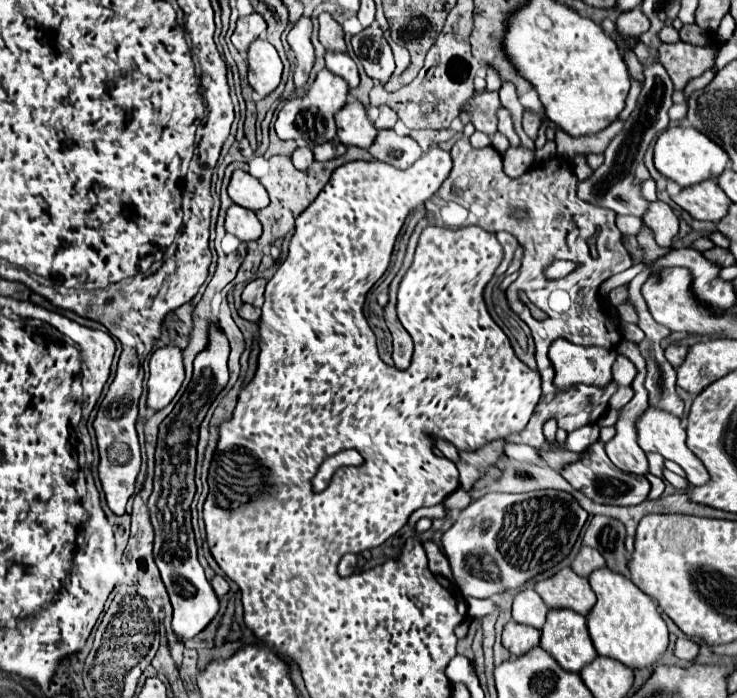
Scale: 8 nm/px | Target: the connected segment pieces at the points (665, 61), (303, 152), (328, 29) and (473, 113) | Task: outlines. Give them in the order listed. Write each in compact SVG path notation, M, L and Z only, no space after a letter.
M709 34L709 39L711 42L707 48L699 48L681 41L659 46L659 62L671 76L675 90L683 90L691 78L701 76L713 66L719 46L715 44L712 34Z
M305 146L297 148L291 158L293 158L293 164L297 166L297 170L307 170L313 164L313 160L315 160L313 152L309 148L305 148Z
M321 12L319 14L319 42L327 50L345 52L345 40L343 40L343 28L339 22L331 18L331 14Z
M481 92L465 106L461 106L461 112L467 112L471 116L471 124L475 126L475 130L491 136L497 132L497 110L499 92Z

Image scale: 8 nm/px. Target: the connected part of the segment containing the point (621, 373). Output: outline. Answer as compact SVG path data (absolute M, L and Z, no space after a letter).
M617 356L615 364L613 364L613 380L621 386L631 386L635 374L637 374L637 370L635 370L633 362L627 360L625 356Z

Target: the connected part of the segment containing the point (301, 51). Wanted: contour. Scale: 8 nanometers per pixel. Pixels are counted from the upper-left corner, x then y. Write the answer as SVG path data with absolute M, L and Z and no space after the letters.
M301 16L295 22L295 26L291 28L291 32L287 34L287 42L297 56L293 80L295 80L295 86L301 88L307 82L313 60L315 60L315 50L313 50L313 44L311 44L311 20Z

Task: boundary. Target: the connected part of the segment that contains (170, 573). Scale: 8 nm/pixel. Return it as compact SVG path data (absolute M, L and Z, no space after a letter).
M211 326L211 342L209 348L203 350L195 358L195 372L193 380L189 382L189 390L181 396L169 418L163 420L159 428L159 442L155 452L155 482L153 494L147 502L151 512L151 522L155 528L155 562L161 570L163 582L171 596L173 604L173 630L179 638L189 640L197 636L203 628L219 612L219 598L213 592L211 582L205 578L205 570L197 560L197 544L191 528L191 500L195 494L195 460L197 460L197 440L199 440L199 426L217 398L217 394L225 388L229 380L227 370L227 356L229 344L221 328Z

